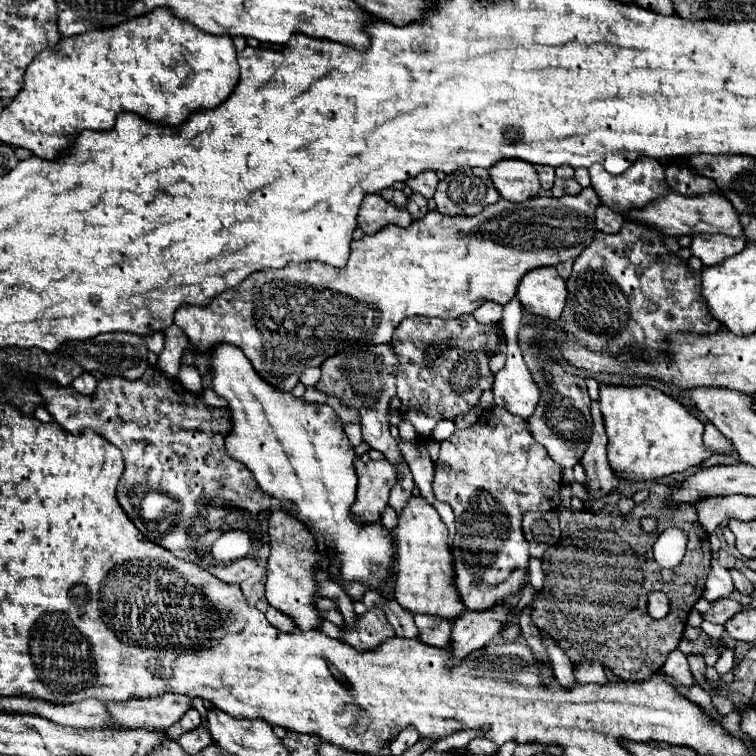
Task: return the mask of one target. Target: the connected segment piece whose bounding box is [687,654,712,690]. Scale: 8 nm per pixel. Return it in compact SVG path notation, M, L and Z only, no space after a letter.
M698 654L687 655L688 664L690 666L690 670L692 670L692 674L694 674L694 678L696 678L696 682L704 688L704 690L710 690L712 686L704 680L704 672L706 672L706 664L704 661L704 657Z

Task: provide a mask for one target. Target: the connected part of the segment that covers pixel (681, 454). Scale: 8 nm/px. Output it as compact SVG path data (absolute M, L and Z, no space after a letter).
M600 384L600 404L608 432L608 460L622 480L654 480L678 474L712 456L704 450L704 424L658 388Z

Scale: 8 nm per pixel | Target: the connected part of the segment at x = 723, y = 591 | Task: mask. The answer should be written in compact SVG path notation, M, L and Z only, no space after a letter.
M718 564L712 566L712 570L710 570L708 578L706 578L702 598L708 600L708 602L716 602L716 600L728 596L732 590L734 590L734 586L732 586L732 578L730 578L728 570L718 566Z

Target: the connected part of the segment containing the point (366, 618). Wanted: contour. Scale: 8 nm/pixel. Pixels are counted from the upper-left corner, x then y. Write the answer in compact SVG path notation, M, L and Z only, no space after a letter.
M372 608L366 614L358 616L356 628L342 628L344 642L354 646L356 650L370 650L376 648L384 638L394 636L394 628L388 624L382 610Z

